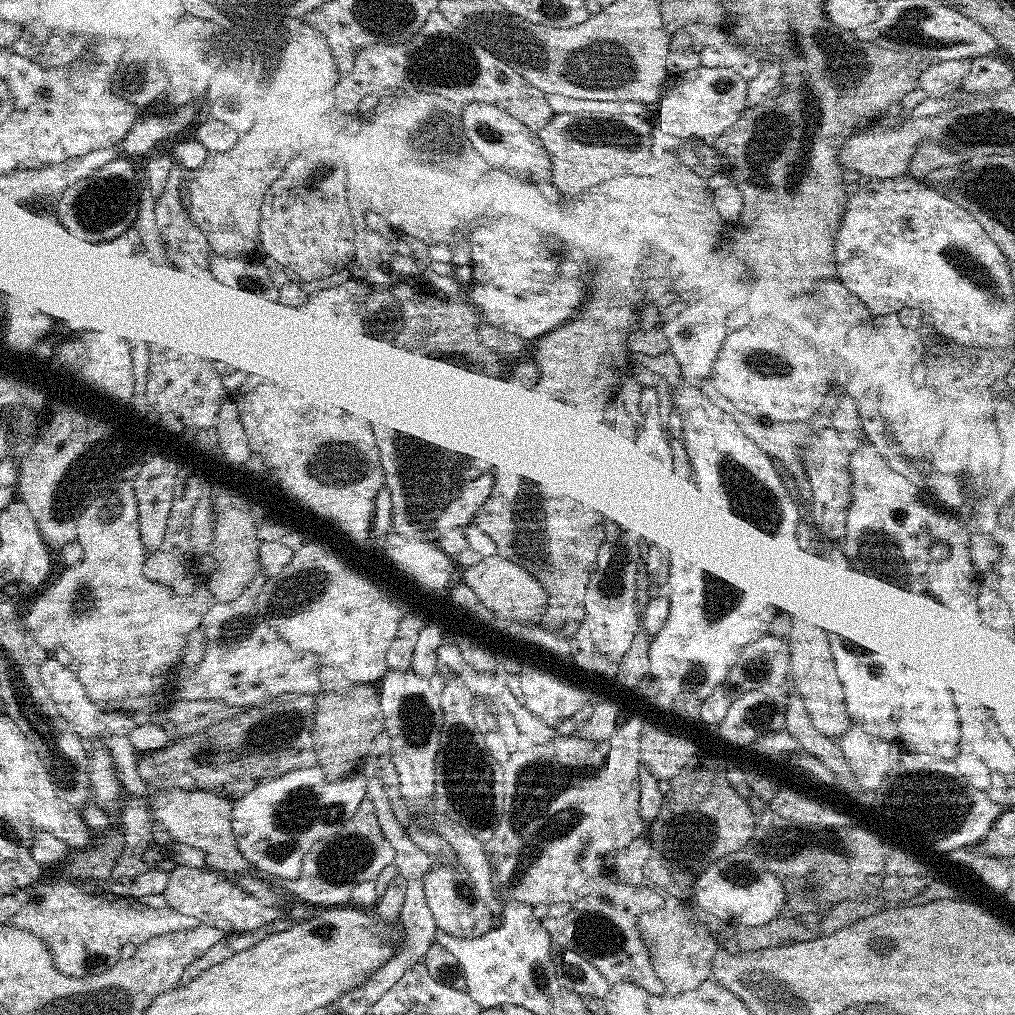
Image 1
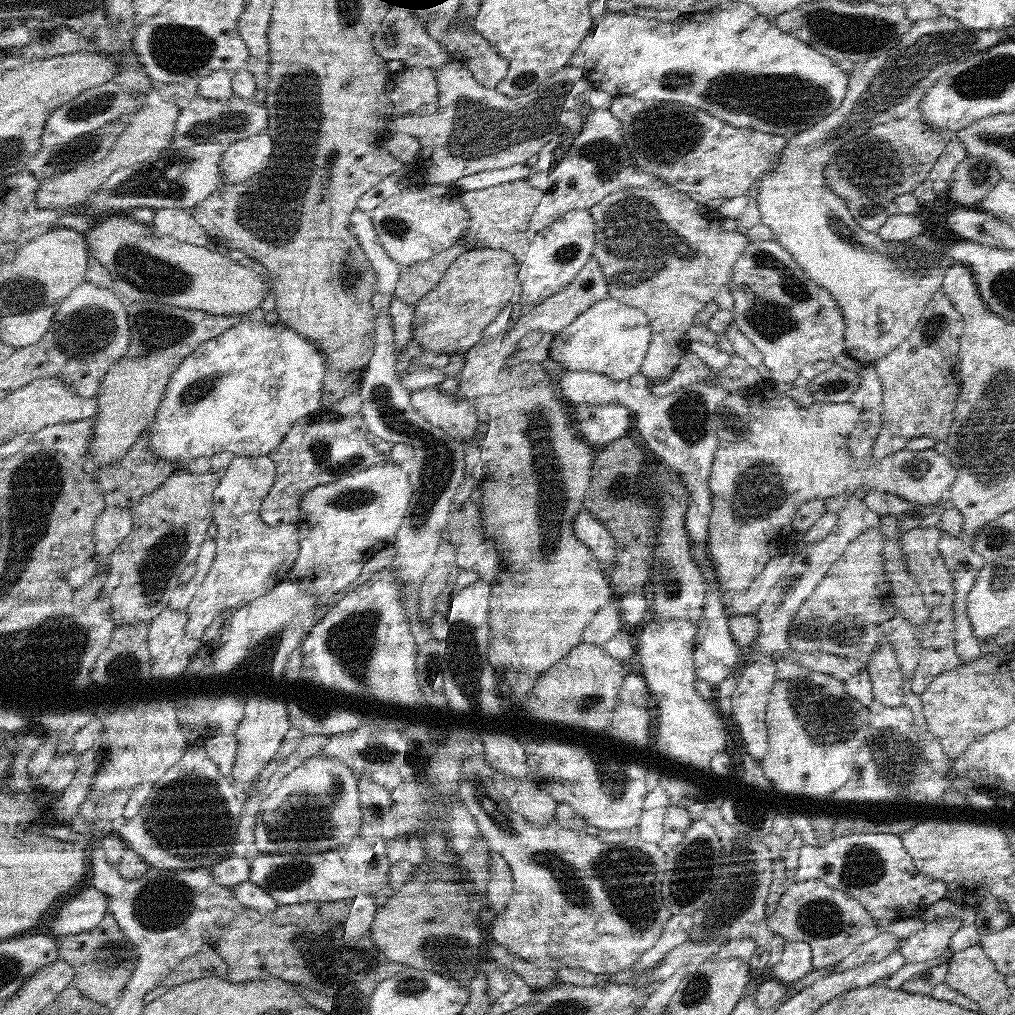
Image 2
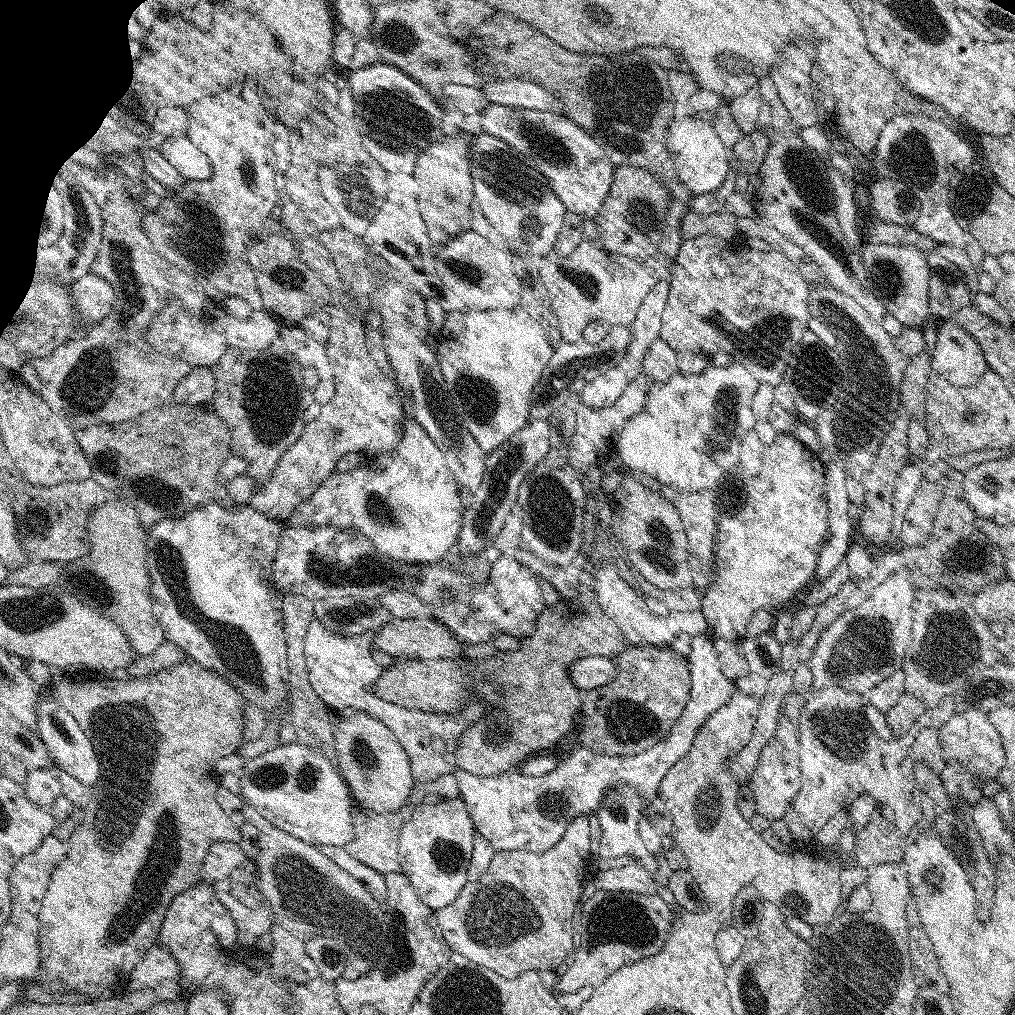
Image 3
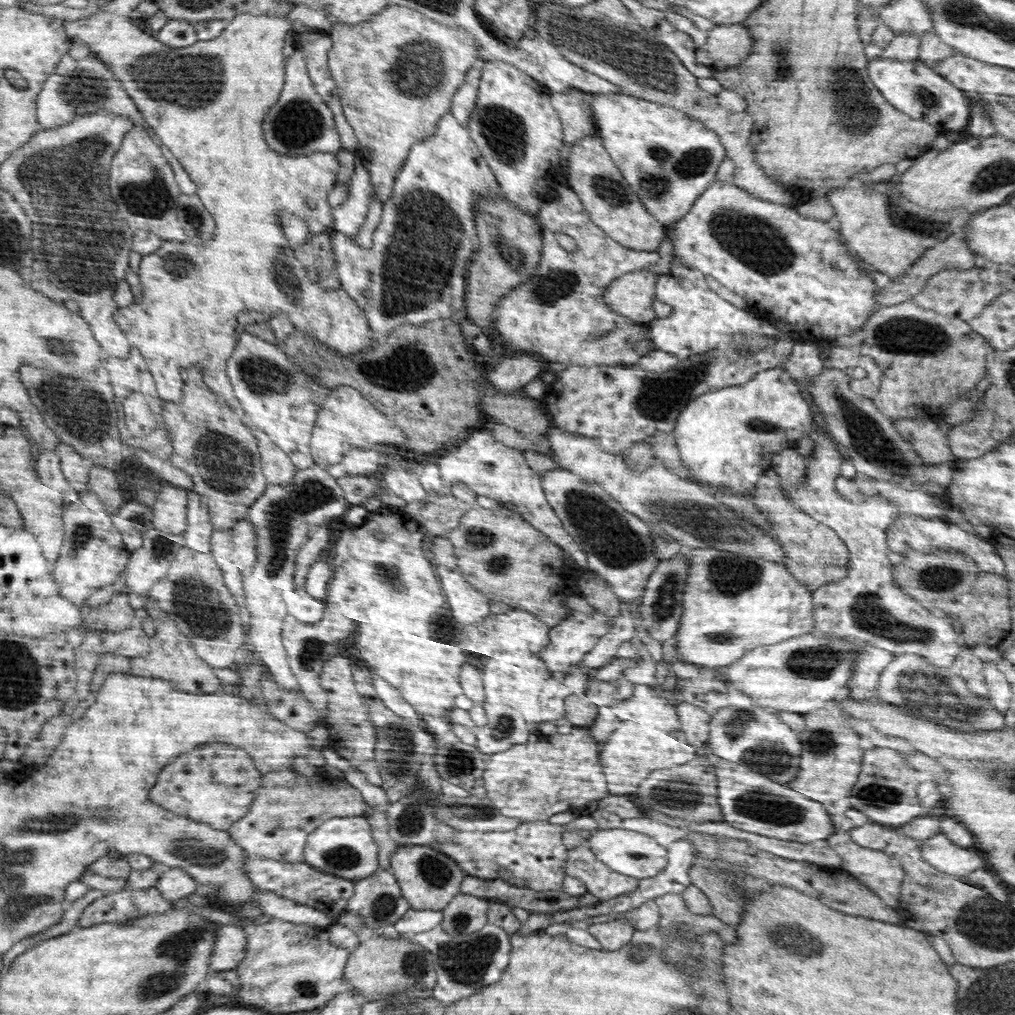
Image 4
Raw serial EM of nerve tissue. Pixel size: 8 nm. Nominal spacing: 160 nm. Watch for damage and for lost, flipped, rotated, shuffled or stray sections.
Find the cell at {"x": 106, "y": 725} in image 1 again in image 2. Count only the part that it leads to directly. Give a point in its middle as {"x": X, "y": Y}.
{"x": 1012, "y": 755}

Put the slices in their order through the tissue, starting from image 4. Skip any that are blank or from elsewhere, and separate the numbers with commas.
4, 3, 2, 1

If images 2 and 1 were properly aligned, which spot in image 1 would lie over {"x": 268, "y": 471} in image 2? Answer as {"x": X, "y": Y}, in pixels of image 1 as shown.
{"x": 858, "y": 329}

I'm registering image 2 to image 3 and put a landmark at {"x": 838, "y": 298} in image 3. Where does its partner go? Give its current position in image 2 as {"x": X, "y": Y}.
{"x": 671, "y": 958}

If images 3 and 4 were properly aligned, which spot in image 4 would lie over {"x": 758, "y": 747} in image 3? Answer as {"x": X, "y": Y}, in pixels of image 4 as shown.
{"x": 298, "y": 408}

